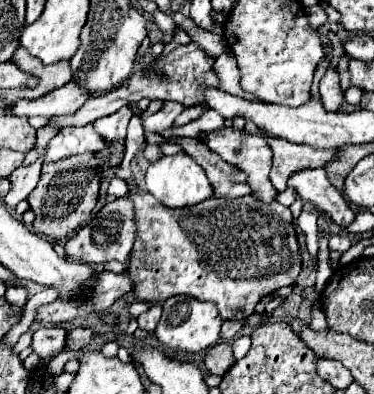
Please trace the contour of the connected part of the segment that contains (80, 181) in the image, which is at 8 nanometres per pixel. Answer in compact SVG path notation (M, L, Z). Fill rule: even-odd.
M82 153L42 167L40 181L36 189L28 195L30 209L36 215L32 227L38 235L44 235L46 239L52 241L60 241L70 237L76 229L82 227L82 223L90 217L90 211L94 209L98 199L98 183L100 183L96 171L98 165L100 161L94 157L94 153Z

